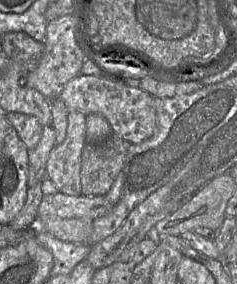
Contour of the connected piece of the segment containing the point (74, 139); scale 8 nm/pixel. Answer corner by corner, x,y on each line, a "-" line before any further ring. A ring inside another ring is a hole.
68,111
68,124
64,141
55,145
49,154
46,164
46,178
56,187
57,192
68,196
79,197
81,189
81,155
86,145
86,116
78,111

